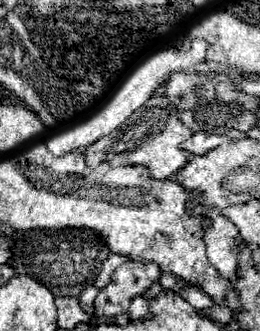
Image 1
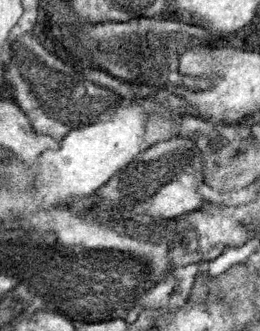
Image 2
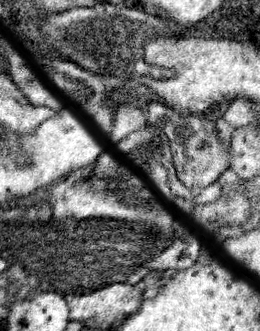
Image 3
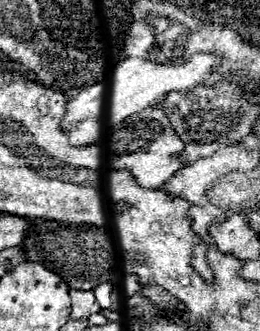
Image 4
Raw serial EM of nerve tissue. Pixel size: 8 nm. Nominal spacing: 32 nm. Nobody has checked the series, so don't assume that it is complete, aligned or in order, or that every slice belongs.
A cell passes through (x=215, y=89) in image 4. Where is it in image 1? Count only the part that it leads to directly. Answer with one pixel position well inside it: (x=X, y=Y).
(x=201, y=104)

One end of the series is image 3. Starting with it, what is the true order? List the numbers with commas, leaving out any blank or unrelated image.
3, 2, 1, 4

